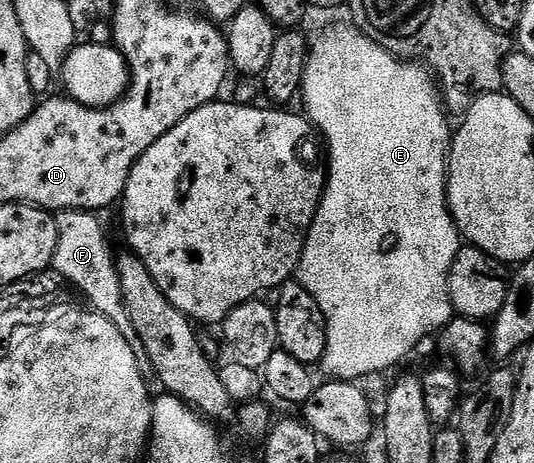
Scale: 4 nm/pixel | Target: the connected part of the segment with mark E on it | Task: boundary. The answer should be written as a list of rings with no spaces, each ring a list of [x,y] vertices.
[[[346,24],[341,26],[338,30],[329,30],[322,36],[318,42],[312,43],[309,52],[309,63],[305,66],[305,84],[303,87],[303,102],[305,98],[305,107],[303,107],[304,113],[307,115],[310,122],[313,123],[318,135],[323,139],[324,145],[327,147],[327,154],[329,150],[329,162],[327,158],[327,177],[325,180],[325,191],[321,197],[321,203],[317,209],[317,215],[315,220],[311,224],[309,229],[309,235],[305,241],[305,247],[303,248],[303,256],[301,262],[297,266],[297,273],[295,275],[296,281],[301,283],[303,288],[307,288],[307,292],[311,292],[311,296],[315,296],[315,300],[319,304],[319,308],[323,312],[325,317],[325,323],[327,324],[327,348],[325,349],[325,357],[323,359],[323,367],[330,379],[340,380],[343,382],[352,382],[354,380],[362,380],[361,378],[369,378],[372,374],[381,374],[384,370],[389,370],[392,366],[397,366],[417,345],[420,344],[424,338],[429,338],[436,335],[438,332],[445,329],[455,317],[455,311],[451,300],[449,299],[449,273],[451,272],[451,264],[455,260],[455,256],[461,251],[463,245],[463,239],[461,233],[457,230],[456,224],[453,222],[453,217],[449,211],[449,197],[447,196],[447,184],[449,183],[449,143],[451,141],[451,126],[449,130],[449,122],[445,119],[445,110],[441,107],[441,94],[438,83],[435,81],[434,75],[430,73],[428,69],[419,68],[418,63],[413,60],[402,60],[396,58],[394,54],[389,54],[379,44],[375,44],[367,35],[361,33],[360,30],[354,28],[352,25]]]

